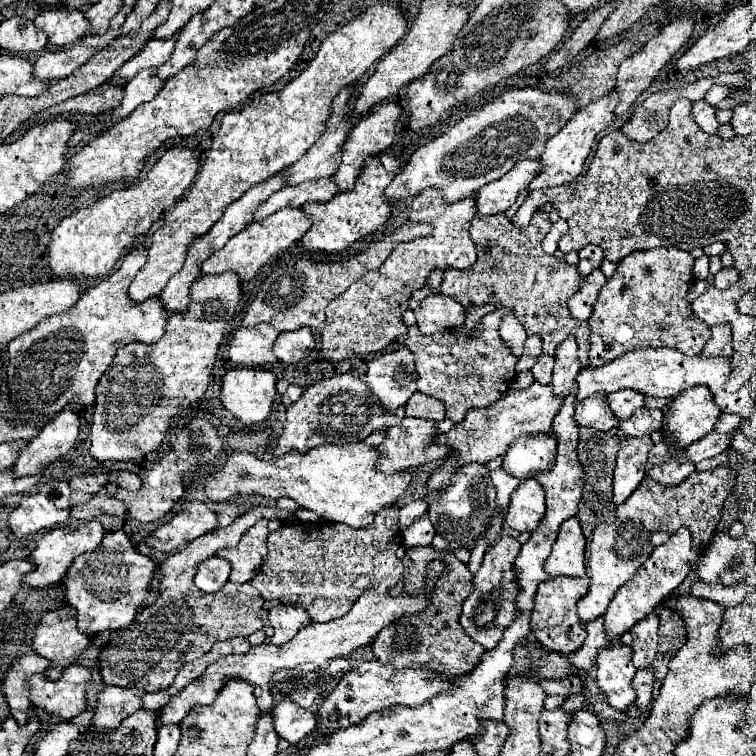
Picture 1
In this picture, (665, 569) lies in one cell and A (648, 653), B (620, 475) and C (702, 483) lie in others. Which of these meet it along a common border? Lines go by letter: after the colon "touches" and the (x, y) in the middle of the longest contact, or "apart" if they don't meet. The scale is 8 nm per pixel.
A: touches (641, 620)
B: apart
C: touches (690, 537)

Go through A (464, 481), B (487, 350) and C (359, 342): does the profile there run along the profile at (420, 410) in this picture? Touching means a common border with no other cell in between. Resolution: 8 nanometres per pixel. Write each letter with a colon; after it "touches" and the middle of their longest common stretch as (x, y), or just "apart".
A: apart
B: touches (435, 398)
C: apart

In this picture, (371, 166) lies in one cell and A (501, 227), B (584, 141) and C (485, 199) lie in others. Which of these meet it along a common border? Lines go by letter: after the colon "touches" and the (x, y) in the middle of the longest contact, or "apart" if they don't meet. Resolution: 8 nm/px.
A: apart
B: apart
C: apart

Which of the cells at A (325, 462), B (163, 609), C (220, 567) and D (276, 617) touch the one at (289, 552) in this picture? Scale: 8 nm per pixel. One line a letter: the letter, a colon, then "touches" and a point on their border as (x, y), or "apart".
A: touches (353, 526)
B: touches (258, 590)
C: apart
D: touches (299, 606)

